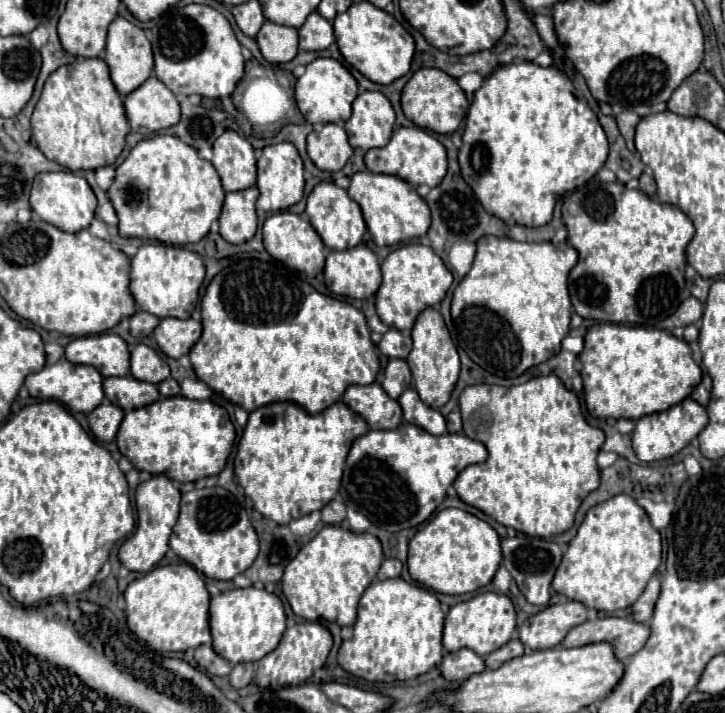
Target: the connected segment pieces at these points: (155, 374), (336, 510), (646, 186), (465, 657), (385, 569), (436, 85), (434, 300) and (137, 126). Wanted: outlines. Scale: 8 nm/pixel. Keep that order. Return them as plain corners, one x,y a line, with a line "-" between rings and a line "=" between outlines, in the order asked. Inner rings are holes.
138,345
132,351
132,367
130,373
134,379
148,381
148,383
162,383
166,377
170,377
168,363
148,345
=
338,499
330,501
330,503
322,509
322,521
324,521
326,525
338,525
338,523
342,523
344,517
346,517
346,505
344,505
342,501
338,501
=
644,171
644,173
640,175
640,189
642,189
646,195
650,195
650,197
656,195
656,181
654,181
654,177
650,175
650,171
=
460,649
456,653
448,653
440,663
440,671
448,681
468,679
470,675
482,673
484,669
486,669
484,657
476,655
472,649
=
384,559
380,571
378,571
378,579
384,581
384,579
390,579
390,577
398,577
402,571
402,563
398,559
=
418,69
410,81
402,89
402,111
404,115
414,121
418,127
424,127
434,133
454,133
460,129
464,115
468,113
468,99
466,93
460,89
456,79
446,75
440,69
=
404,245
392,251
382,263
382,283
376,293
376,311
380,319
398,331
410,331
418,315
426,307
440,305
446,291
452,285
452,273
446,269
444,261
426,245
=
154,75
146,79
146,83
138,87
138,91
126,95
124,107
126,107
130,129
142,135
152,135
180,121
178,99

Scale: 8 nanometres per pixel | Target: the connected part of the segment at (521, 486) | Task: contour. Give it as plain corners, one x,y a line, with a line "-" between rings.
546,375
546,377
534,377
522,385
516,385
516,387
500,387
500,385
470,385
462,391
460,395
460,413
462,413
462,423
464,423
464,433
470,437
470,439
476,439
480,443
486,445
488,449
488,459
480,465
470,465
466,467
458,479
454,481
454,489
458,491
460,499
480,511
484,511
488,517
496,519
498,523
506,525
506,527
512,527
520,533
526,533
530,537
550,537
550,535
556,535
556,533
564,533
568,531
572,525
574,525
574,515
580,507
580,503
584,501
584,497
588,493
592,493
594,489
598,489
600,485
600,469
598,469
598,463
596,463
596,457
598,457
598,451
606,439
604,431
598,429
598,427
592,427
586,423
586,419
582,417
582,409
580,409
580,399
570,391
566,389
566,385
556,377
556,375

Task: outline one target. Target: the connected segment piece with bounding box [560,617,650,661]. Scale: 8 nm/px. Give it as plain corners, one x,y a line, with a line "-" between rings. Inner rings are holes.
604,617
576,625
560,645
568,649
568,647
582,647
582,645
606,641
612,645
614,655
620,661
626,661
644,647
648,635
650,635
650,627
642,623
620,617

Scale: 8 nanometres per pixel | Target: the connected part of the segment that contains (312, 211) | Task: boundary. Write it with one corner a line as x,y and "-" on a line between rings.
322,181
314,187
314,191
308,195
306,215
308,215
312,227
318,231
318,235
322,237
322,241
328,249
356,247
366,233
366,223
364,223
364,217
362,217
362,211
358,207
358,203
352,201
348,197
348,193
334,183
324,183

